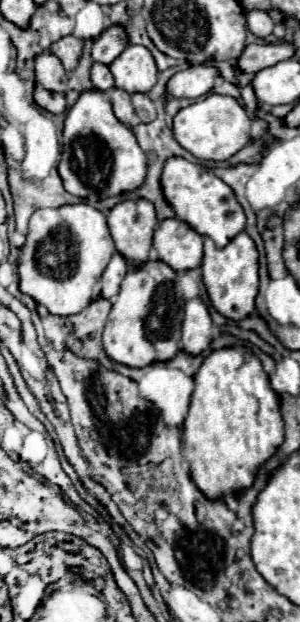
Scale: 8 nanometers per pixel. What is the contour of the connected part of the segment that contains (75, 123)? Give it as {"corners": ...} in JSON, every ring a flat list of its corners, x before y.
{"corners":[[90,90,78,98,78,102,68,110,62,136,58,172,70,194,96,204,98,200,132,192,146,180,146,154,138,146,132,130,118,122,112,104,102,96,102,92]]}

